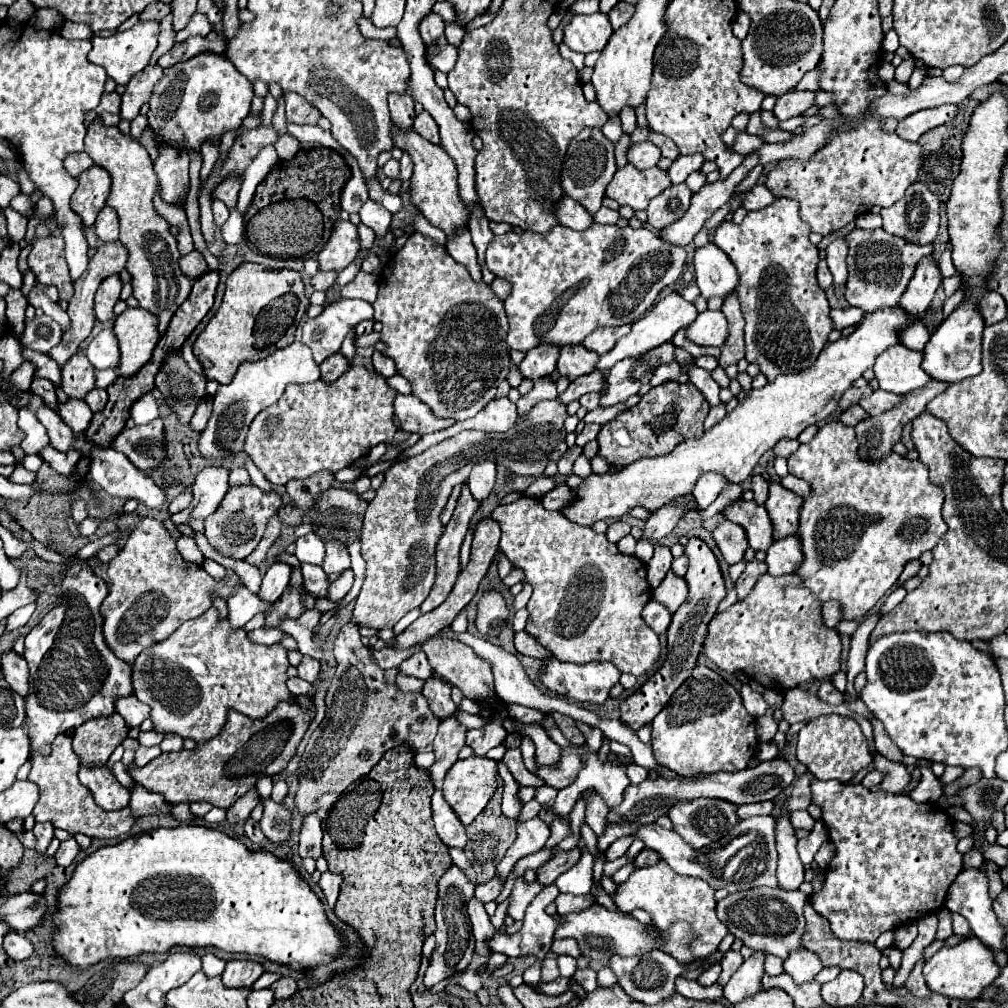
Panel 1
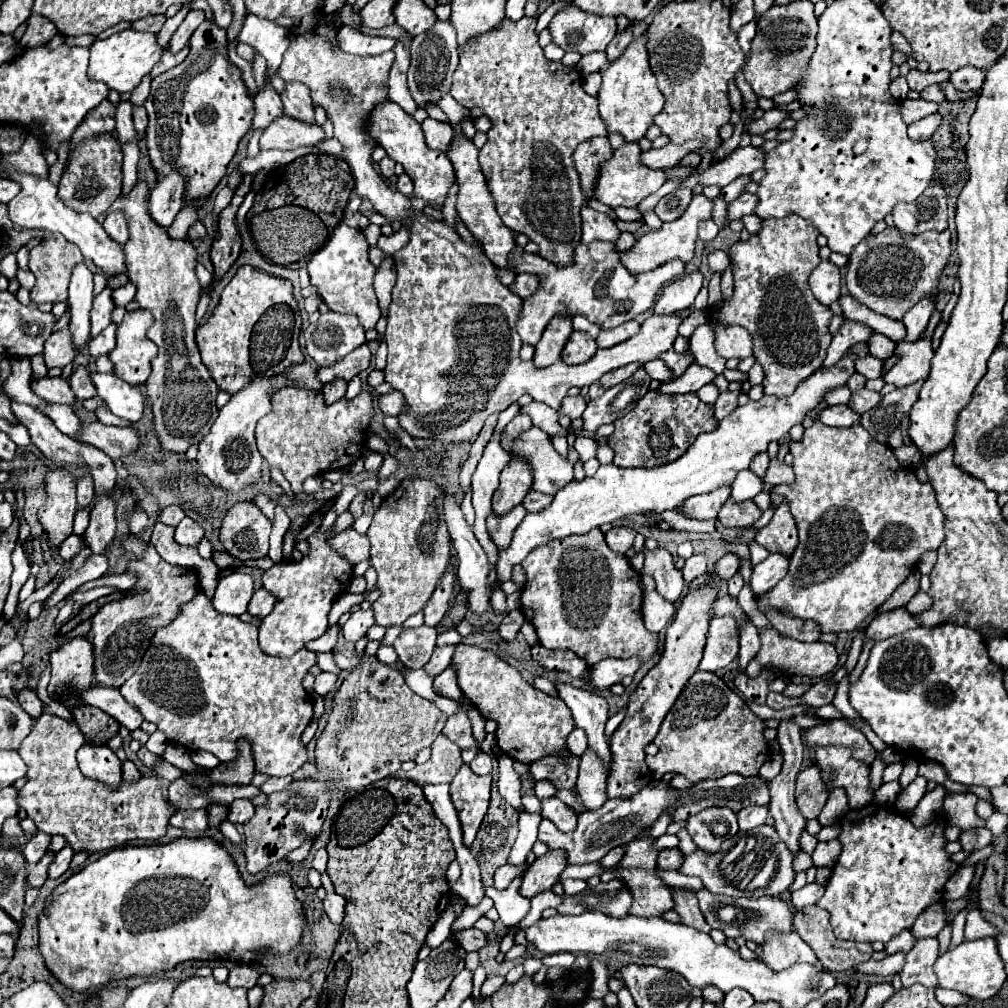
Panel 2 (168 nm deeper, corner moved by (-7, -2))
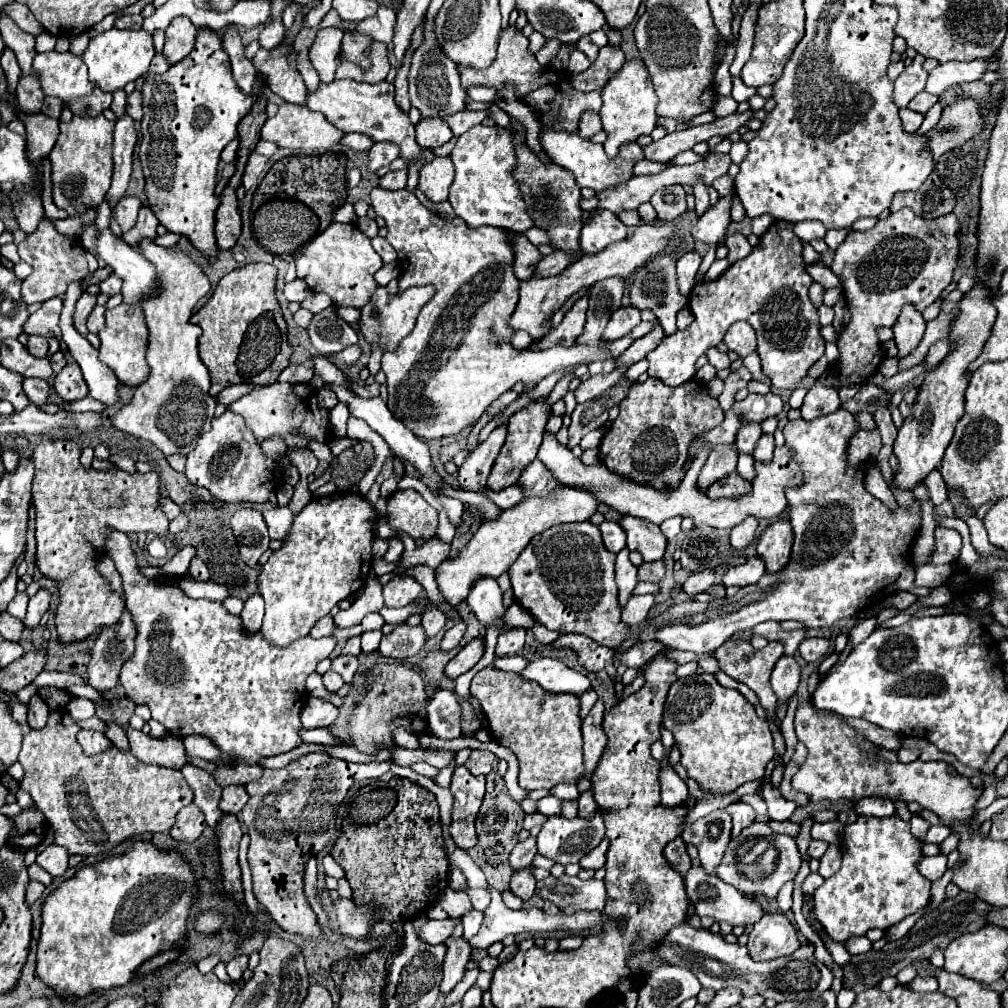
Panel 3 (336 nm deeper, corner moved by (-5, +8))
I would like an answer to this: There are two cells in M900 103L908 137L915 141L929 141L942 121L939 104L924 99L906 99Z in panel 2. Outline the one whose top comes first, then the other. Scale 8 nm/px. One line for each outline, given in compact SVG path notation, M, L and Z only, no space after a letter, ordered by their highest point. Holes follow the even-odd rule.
M924 99L903 100L901 103L901 114L904 123L909 125L920 118L939 113L939 104Z
M940 113L930 114L912 124L907 125L907 134L910 139L915 141L929 141L933 132L941 124L942 116Z

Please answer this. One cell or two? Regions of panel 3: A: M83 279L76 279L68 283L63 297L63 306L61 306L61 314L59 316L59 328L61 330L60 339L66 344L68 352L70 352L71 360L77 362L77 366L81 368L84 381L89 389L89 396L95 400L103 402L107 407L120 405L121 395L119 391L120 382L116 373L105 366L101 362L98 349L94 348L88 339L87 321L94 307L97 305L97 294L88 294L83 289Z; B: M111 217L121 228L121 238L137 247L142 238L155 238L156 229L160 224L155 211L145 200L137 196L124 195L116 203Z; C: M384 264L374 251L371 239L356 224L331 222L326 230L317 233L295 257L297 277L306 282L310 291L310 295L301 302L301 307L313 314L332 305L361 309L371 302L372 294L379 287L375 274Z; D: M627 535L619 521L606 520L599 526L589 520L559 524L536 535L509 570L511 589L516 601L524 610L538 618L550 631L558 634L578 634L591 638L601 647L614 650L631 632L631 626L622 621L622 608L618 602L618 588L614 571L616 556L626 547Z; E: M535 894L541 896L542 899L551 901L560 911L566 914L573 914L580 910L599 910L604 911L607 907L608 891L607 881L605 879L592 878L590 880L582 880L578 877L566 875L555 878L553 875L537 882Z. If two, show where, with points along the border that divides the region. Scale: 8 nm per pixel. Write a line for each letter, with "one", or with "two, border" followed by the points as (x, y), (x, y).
A: two, border (84, 290), (75, 304), (73, 320), (75, 328), (84, 337)
B: two, border (144, 200), (139, 207), (135, 223), (123, 233)
C: two, border (310, 293), (312, 291), (322, 291), (334, 304)
D: two, border (598, 526), (603, 544), (611, 552), (615, 553)
E: one

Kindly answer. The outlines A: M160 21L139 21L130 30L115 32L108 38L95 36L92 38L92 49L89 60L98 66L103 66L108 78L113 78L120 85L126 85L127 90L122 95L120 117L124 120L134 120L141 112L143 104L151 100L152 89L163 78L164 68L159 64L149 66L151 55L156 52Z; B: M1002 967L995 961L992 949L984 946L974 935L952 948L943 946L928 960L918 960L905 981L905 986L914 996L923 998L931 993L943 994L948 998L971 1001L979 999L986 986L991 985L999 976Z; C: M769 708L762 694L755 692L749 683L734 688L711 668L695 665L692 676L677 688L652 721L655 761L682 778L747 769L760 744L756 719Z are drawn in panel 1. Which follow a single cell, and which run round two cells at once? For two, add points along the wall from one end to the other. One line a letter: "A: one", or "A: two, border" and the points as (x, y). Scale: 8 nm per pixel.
A: two, border (148, 65), (138, 71), (127, 84)
B: two, border (926, 960), (922, 965), (921, 972), (931, 992)
C: two, border (739, 688), (742, 704), (756, 718)

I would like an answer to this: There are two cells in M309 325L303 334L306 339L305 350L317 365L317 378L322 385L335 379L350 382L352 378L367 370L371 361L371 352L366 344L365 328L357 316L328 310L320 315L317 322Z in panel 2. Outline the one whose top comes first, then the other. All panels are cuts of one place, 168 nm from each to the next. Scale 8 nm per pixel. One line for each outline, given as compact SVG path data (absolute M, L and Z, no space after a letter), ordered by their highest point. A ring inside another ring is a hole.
M328 310L304 332L308 356L317 367L330 367L366 343L365 328L357 316Z
M362 344L358 348L350 352L338 363L331 364L330 367L317 367L317 378L322 385L327 384L328 381L335 379L346 380L350 382L352 378L364 373L369 367L371 361L371 352L367 344Z

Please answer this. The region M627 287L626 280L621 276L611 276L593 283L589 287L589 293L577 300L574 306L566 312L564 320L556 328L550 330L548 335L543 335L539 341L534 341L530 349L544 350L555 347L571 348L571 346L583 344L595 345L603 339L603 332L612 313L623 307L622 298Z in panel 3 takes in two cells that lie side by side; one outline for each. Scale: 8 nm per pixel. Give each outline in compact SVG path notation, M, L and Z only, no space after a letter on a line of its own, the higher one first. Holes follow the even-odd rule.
M621 276L605 278L589 287L586 324L577 339L577 345L595 345L603 339L612 313L623 307L622 298L627 287L626 280Z
M585 295L574 303L564 320L550 330L548 335L543 335L539 341L534 341L530 349L544 350L555 347L566 347L577 345L577 339L582 335L584 326L586 324L586 312L589 305L589 295Z

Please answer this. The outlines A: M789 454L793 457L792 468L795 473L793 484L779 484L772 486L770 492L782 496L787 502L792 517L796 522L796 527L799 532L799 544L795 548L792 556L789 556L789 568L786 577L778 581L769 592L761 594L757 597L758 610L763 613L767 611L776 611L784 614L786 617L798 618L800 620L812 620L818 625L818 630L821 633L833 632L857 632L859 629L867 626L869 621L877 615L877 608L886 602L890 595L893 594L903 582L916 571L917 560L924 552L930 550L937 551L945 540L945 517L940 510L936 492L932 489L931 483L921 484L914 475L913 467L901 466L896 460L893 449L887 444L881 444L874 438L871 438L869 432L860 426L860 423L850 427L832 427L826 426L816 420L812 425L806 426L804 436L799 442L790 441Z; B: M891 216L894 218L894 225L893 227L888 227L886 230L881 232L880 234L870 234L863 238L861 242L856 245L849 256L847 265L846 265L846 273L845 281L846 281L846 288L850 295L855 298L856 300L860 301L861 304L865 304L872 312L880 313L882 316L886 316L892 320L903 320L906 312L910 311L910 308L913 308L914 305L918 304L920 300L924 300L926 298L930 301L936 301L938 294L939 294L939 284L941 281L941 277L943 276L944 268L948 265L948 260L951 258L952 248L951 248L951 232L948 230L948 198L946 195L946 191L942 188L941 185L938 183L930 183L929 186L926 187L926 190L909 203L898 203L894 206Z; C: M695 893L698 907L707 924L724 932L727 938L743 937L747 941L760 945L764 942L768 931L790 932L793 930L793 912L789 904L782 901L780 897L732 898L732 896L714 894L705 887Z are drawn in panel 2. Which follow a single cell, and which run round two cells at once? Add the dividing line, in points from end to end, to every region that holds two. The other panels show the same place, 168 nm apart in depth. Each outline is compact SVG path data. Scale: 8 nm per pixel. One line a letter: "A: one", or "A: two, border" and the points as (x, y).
A: one
B: two, border (893, 227), (899, 231), (911, 233), (947, 229)
C: one

